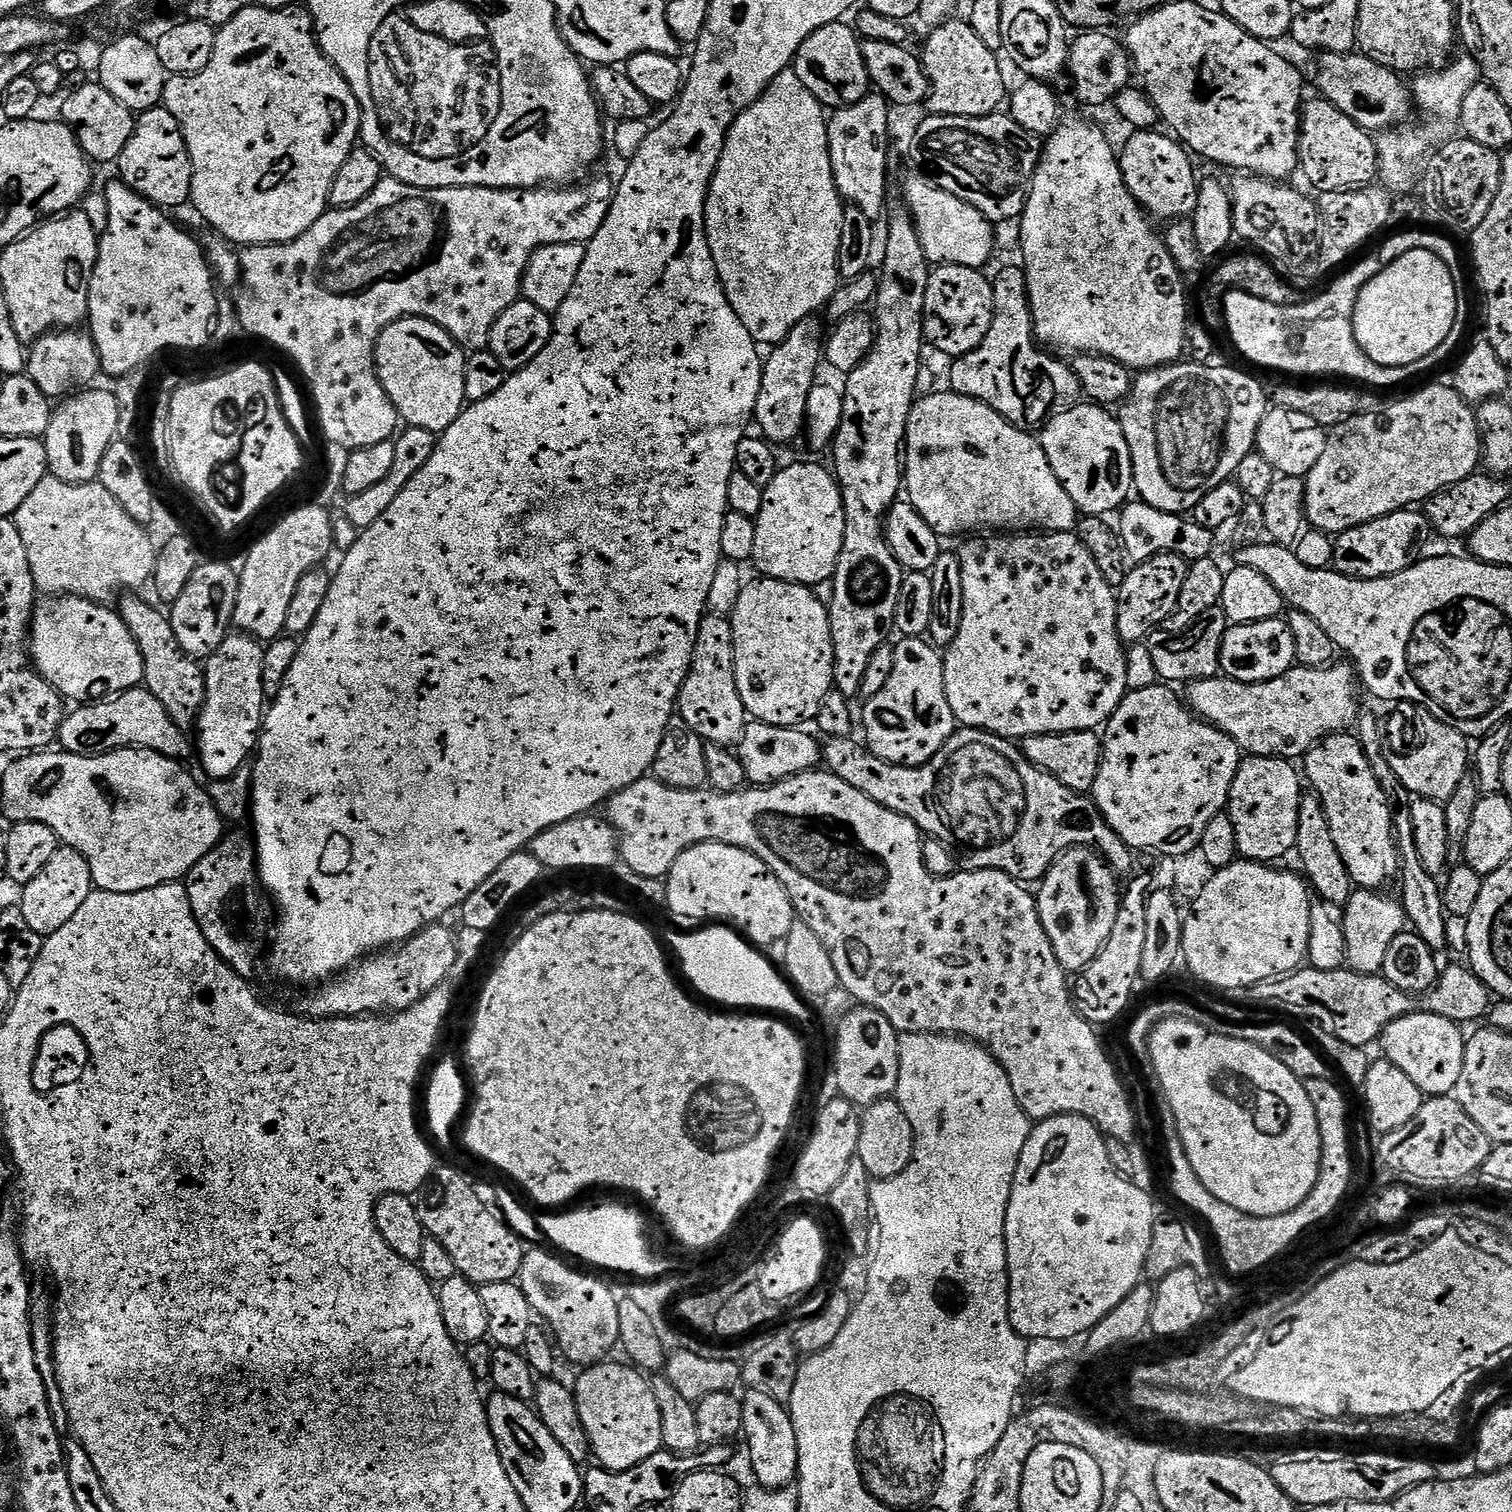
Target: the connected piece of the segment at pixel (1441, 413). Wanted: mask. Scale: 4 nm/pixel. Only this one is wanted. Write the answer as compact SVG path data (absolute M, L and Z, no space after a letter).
M1451 383L1432 384L1405 400L1394 401L1381 412L1368 411L1349 416L1328 432L1322 459L1308 472L1304 515L1313 529L1339 534L1374 518L1423 505L1444 489L1477 475L1481 467L1480 423L1476 420L1473 405L1460 396Z

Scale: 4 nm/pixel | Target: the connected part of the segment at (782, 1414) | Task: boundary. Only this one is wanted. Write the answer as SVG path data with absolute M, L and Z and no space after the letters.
M763 1388L745 1391L742 1396L744 1405L743 1439L748 1439L748 1456L752 1459L752 1468L756 1471L756 1484L762 1488L784 1488L797 1479L798 1442L794 1434L792 1413L780 1404Z

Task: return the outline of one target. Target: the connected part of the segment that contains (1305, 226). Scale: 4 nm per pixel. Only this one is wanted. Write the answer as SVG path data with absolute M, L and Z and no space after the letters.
M1240 174L1236 181L1230 184L1233 201L1233 224L1235 235L1241 240L1249 240L1257 244L1259 251L1273 261L1288 260L1292 256L1292 244L1304 244L1320 228L1322 216L1318 211L1318 204L1308 196L1303 196L1296 188L1291 188L1291 183L1277 182L1255 174Z

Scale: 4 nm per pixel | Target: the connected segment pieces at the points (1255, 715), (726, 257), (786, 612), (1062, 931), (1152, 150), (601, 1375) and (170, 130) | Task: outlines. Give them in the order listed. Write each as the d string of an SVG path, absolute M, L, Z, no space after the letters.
M1333 662L1322 668L1293 666L1286 674L1273 680L1247 684L1230 680L1221 674L1208 680L1193 680L1187 685L1186 700L1193 712L1231 736L1245 753L1253 756L1279 756L1281 758L1303 758L1310 749L1328 736L1344 734L1357 723L1361 715L1360 696L1356 693L1358 672L1351 663Z
M795 70L778 74L778 78L774 78L774 82L770 82L768 89L745 112L737 115L732 129L728 132L728 141L724 144L724 153L716 167L712 184L708 187L708 205L704 211L704 225L708 231L710 250L714 254L714 262L718 266L720 281L724 284L724 289L728 291L728 297L738 318L742 318L746 330L750 330L756 343L761 346L781 344L790 334L790 330L794 330L794 326L798 326L798 322L802 322L802 318L817 315L831 300L832 295L836 293L842 283L838 266L838 250L842 246L842 222L844 221L846 204L836 185L834 170L830 162L829 119L830 116L825 105L821 104L820 99L812 93L804 79Z
M756 578L756 581L745 583L742 594L738 594L738 602L730 614L732 622L732 633L734 634L734 674L738 682L738 694L742 698L744 708L748 711L753 721L770 726L786 726L787 728L799 728L815 721L818 710L826 698L826 694L834 688L834 646L832 645L832 627L828 621L828 610L825 601L809 585L791 584L785 580L770 580L767 578Z
M1092 846L1070 848L1063 852L1043 880L1039 881L1040 892L1035 893L1036 905L1044 923L1046 934L1050 938L1050 946L1054 946L1054 954L1058 962L1069 974L1084 971L1102 950L1102 946L1110 938L1110 930L1114 930L1114 918L1118 918L1122 899L1122 884L1116 881L1117 873L1111 864Z
M1136 130L1131 134L1124 152L1122 148L1118 156L1128 189L1153 217L1161 216L1164 222L1191 217L1191 212L1197 211L1199 194L1198 175L1189 149L1179 139L1163 136L1160 130Z
M608 1363L585 1367L574 1383L574 1391L591 1455L600 1459L597 1460L599 1467L609 1472L621 1472L630 1470L630 1466L638 1466L638 1462L664 1448L662 1414L657 1389L648 1385L648 1376L643 1371L627 1363Z
M163 106L139 113L135 134L124 148L124 153L118 157L119 164L120 172L125 176L121 177L137 192L165 210L175 210L192 199L193 160L188 140L184 137L184 129L180 127L179 120Z

